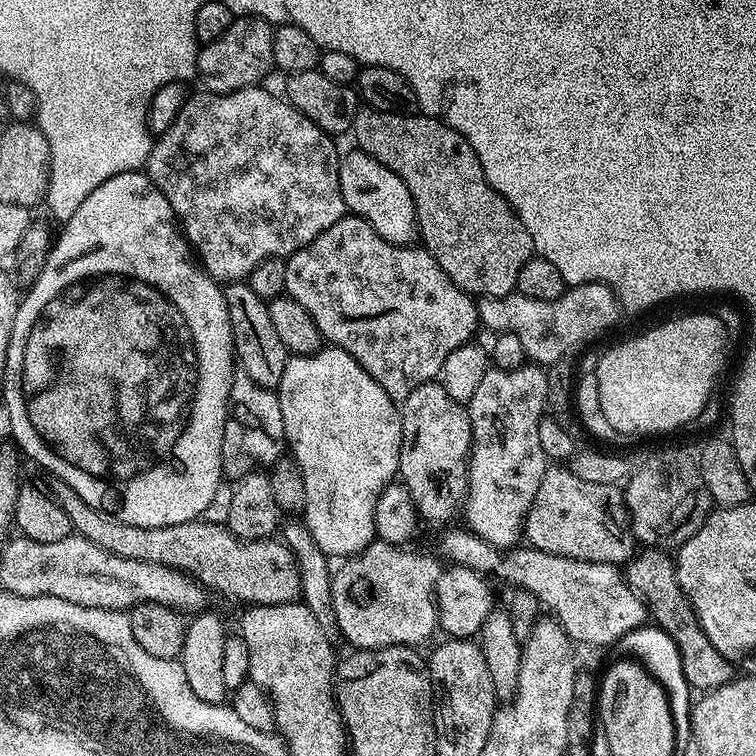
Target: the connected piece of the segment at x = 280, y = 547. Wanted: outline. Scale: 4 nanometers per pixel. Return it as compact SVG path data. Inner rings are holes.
M53 479L50 492L72 523L72 532L86 537L94 546L110 550L122 558L154 562L186 572L207 589L225 592L246 600L246 604L295 604L301 599L300 563L279 539L238 540L223 524L211 524L197 518L174 526L130 526L105 512L99 512L66 482Z

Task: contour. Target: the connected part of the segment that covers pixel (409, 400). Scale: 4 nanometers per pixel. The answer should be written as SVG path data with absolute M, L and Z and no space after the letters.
M420 384L402 401L402 446L399 479L412 495L421 517L448 520L457 515L468 494L469 456L472 446L472 423L467 407L446 392L443 384Z

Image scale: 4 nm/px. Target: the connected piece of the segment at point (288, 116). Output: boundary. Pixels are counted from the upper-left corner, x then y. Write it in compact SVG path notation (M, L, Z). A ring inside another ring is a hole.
M253 86L233 92L199 91L177 110L172 125L161 136L155 137L152 153L148 156L146 174L154 182L154 186L158 186L162 194L166 194L166 202L170 202L177 221L182 225L182 231L204 271L217 282L244 282L264 260L291 256L293 252L305 248L311 240L318 238L322 230L330 230L334 222L338 222L346 215L340 189L341 153L336 152L336 144L332 141L335 139L329 133L323 132L318 125L310 122L310 118L306 118L306 114L302 114L294 105L289 104L283 95L275 96L274 93L267 92L264 86Z

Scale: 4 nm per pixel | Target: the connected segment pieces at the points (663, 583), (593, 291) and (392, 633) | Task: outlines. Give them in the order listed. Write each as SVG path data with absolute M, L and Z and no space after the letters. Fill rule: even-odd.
M655 546L637 551L626 565L626 579L647 604L655 626L672 636L674 645L681 655L686 682L692 690L711 690L732 681L734 666L726 658L722 658L722 654L718 654L710 638L706 638L706 630L702 630L699 616L690 598L680 588L676 577L675 559L667 551Z
M578 284L569 287L556 300L539 300L529 296L479 297L476 314L492 334L513 332L522 342L524 355L533 365L556 364L563 356L568 356L579 344L600 336L616 320L618 301L616 293L607 284Z
M379 538L372 541L368 547L360 551L359 556L350 556L343 561L344 564L340 569L335 569L332 572L332 605L334 606L334 618L336 619L336 626L339 635L345 636L346 639L352 643L351 647L356 650L363 650L365 648L389 648L395 644L402 644L405 646L419 645L419 640L424 640L433 631L438 628L438 621L436 619L436 580L439 578L442 571L442 564L435 555L419 556L416 552L407 552L407 547L398 544L388 544L385 540Z

